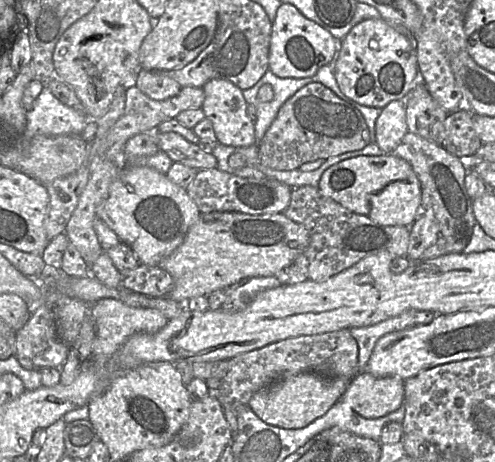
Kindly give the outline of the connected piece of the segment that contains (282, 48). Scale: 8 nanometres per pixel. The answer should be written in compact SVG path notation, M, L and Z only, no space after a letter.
M282 3L272 23L269 69L281 78L311 77L327 65L334 69L338 42L328 30L305 17L293 4Z

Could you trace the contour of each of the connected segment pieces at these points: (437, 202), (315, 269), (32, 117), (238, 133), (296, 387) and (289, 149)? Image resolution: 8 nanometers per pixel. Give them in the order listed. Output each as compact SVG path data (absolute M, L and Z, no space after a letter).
M407 132L392 152L406 160L415 171L422 189L422 209L431 210L439 223L440 234L447 242L448 253L461 253L469 243L476 223L472 202L465 186L468 162L450 153L442 144L426 139L418 134Z
M301 186L292 188L289 206L283 211L287 218L304 226L310 236L310 242L303 255L308 263L308 278L312 281L325 281L330 277L352 267L362 259L380 252L388 252L394 258L407 256L411 227L380 225L365 215L351 212L319 188Z
M46 86L43 87L35 99L32 108L26 111L26 125L23 131L23 137L31 139L36 135L82 134L88 119L85 113L61 103Z
M215 78L202 87L205 98L201 109L205 117L213 125L218 143L248 147L255 143L255 124L248 114L248 104L243 96L243 90L226 79Z
M300 373L285 377L255 393L249 401L252 411L267 424L286 428L303 428L324 415L345 393L350 380Z
M319 82L298 90L280 108L258 145L260 162L271 169L291 171L318 159L361 150L373 142L361 112Z

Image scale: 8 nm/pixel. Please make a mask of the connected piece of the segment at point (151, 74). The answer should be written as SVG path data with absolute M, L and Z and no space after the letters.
M140 69L134 85L154 100L165 100L177 95L181 85L162 71L167 70Z

